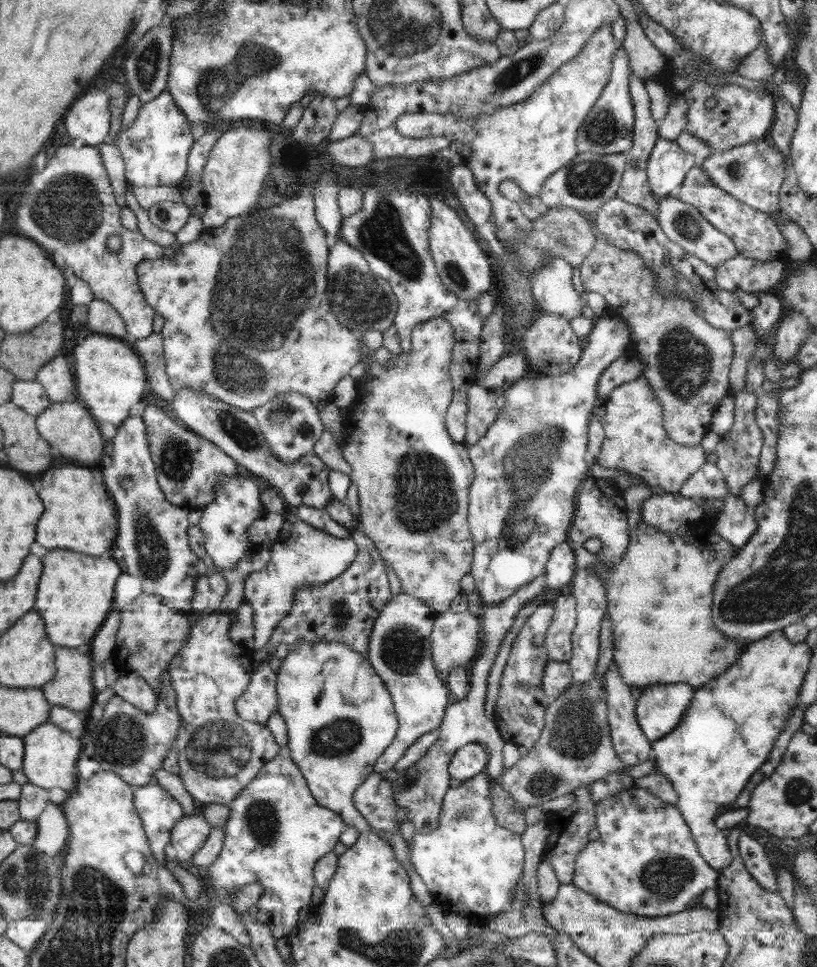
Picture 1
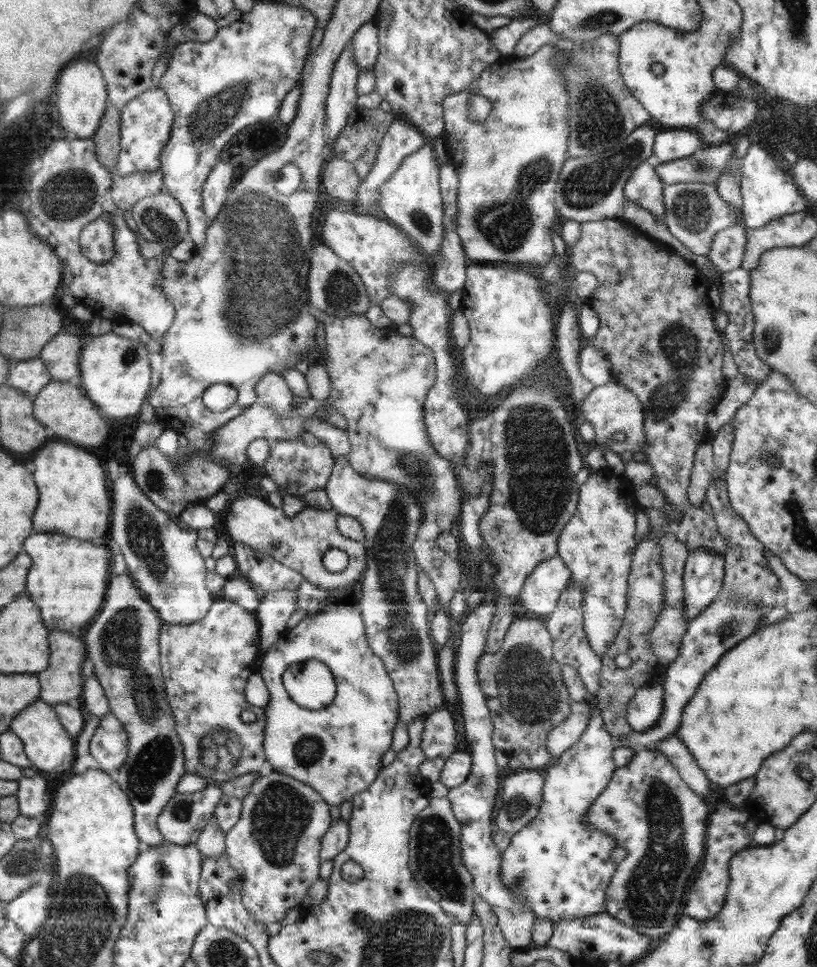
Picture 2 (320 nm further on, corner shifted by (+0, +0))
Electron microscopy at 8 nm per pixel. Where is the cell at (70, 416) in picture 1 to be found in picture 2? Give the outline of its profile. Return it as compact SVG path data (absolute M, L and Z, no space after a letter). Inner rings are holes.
M51 380L32 399L35 419L39 420L45 427L52 428L55 436L89 450L90 446L102 444L102 440L108 432L104 415L102 412L98 412L99 408L83 393L80 386Z

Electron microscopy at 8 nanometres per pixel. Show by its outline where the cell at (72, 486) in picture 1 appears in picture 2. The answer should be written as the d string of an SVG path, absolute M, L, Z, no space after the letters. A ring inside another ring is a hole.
M48 442L32 460L39 498L32 522L36 532L56 532L85 541L106 537L111 521L111 497L106 465L92 450L66 442Z

